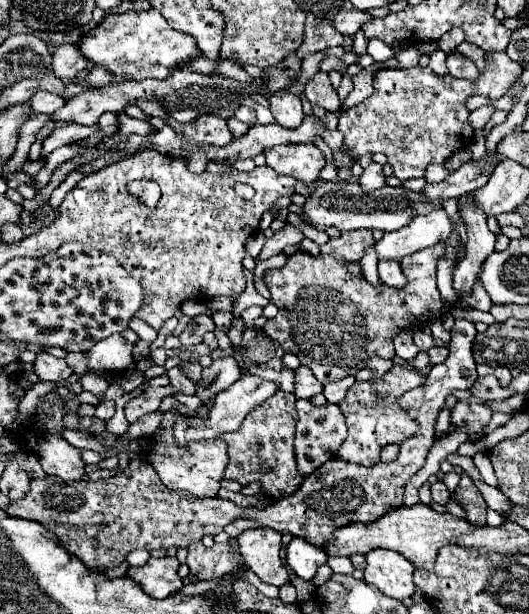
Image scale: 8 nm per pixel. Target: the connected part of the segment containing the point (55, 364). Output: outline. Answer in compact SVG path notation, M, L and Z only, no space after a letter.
M38 354L34 362L34 372L40 378L40 382L64 382L70 374L72 368L62 360L54 358L50 354Z

